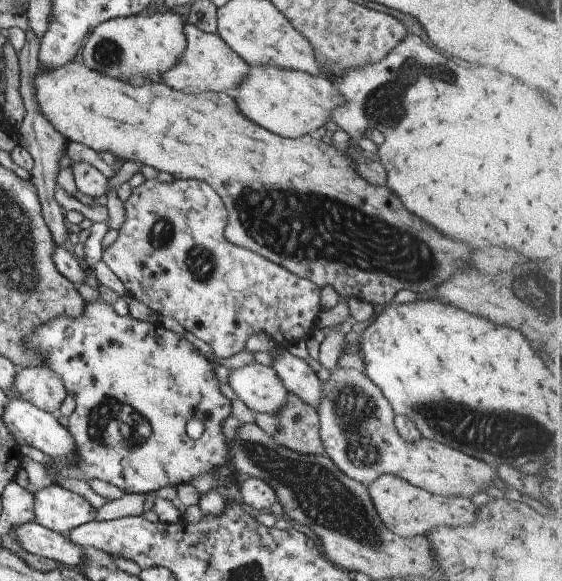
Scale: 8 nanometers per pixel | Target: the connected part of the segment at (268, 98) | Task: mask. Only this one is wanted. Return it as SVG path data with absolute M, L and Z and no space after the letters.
M250 65L245 78L231 94L247 119L289 139L308 135L326 124L326 120L331 120L331 112L343 102L339 90L326 77L261 65Z

